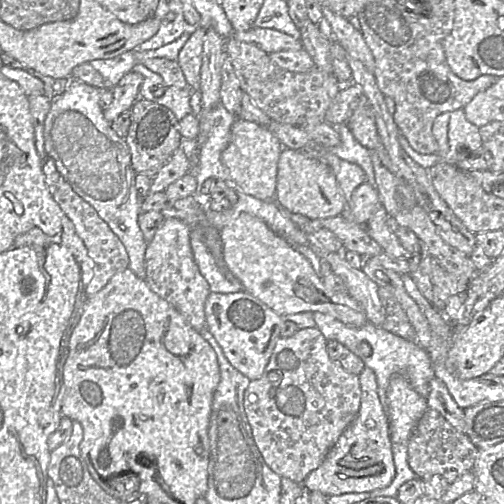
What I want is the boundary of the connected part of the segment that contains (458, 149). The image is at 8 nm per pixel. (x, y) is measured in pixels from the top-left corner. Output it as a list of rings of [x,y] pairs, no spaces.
[[[463,109],[438,115],[432,133],[438,145],[436,154],[454,164],[483,147],[479,127],[466,119]]]

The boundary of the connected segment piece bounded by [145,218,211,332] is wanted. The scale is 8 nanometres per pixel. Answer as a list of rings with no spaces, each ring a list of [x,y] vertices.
[[[164,219],[145,253],[145,281],[150,290],[171,304],[199,332],[207,329],[205,302],[211,291],[193,258],[190,231],[191,228],[179,219]]]

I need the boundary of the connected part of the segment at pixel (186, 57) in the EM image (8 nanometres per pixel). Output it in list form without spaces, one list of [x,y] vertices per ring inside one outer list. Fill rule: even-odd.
[[[198,29],[190,34],[176,60],[185,75],[187,83],[193,89],[199,88],[205,32],[204,29]]]

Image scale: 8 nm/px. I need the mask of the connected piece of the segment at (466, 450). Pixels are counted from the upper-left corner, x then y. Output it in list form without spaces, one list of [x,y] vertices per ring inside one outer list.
[[[428,409],[411,436],[407,451],[409,466],[422,481],[440,475],[451,484],[472,470],[479,450],[467,435],[456,430],[438,411]]]

